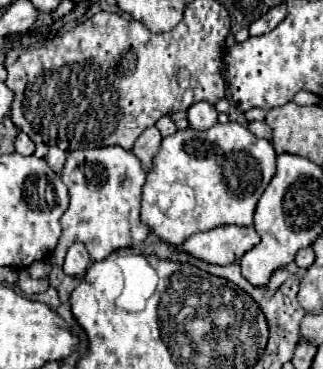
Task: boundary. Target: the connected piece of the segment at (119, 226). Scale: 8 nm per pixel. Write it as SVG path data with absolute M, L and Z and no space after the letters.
M117 146L83 148L67 154L67 162L61 170L61 180L69 188L71 204L67 212L61 216L63 234L51 256L53 272L49 276L49 282L57 286L57 290L63 296L69 296L67 280L63 278L65 274L61 272L61 266L63 266L65 252L73 242L81 242L87 248L91 260L99 262L119 248L141 246L143 240L147 238L149 228L139 218L145 170L141 168L141 162L137 160L137 156L133 156L133 152L129 150L123 150Z

